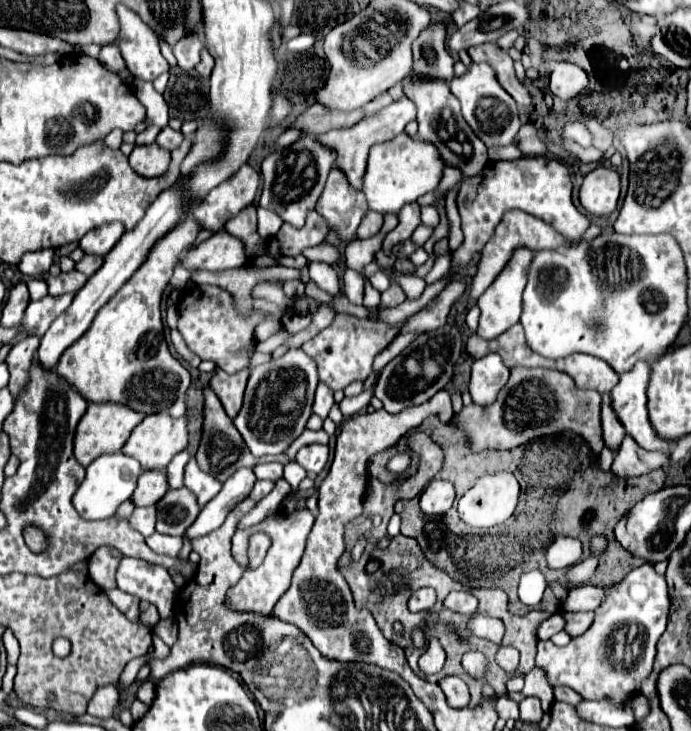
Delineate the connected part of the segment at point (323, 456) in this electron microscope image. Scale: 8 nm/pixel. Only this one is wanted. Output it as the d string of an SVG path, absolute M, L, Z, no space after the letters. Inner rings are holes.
M310 444L298 450L296 454L296 462L308 470L308 472L322 472L322 468L328 462L328 446L324 444Z

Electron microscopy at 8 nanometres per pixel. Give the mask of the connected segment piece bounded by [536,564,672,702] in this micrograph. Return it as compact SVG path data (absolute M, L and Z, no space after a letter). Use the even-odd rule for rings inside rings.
M644 564L640 568L634 568L620 584L614 584L606 588L606 600L596 610L596 618L586 630L586 634L572 638L564 648L554 646L548 642L538 642L538 654L536 654L536 666L540 666L548 682L552 686L570 686L578 694L582 694L584 700L604 700L610 698L614 702L622 702L632 694L638 694L640 682L652 672L652 662L656 654L656 642L666 630L668 614L670 614L670 594L668 584L664 576L656 574L652 564ZM624 626L642 626L646 632L646 642L642 644L642 654L630 668L622 668L612 660L612 634Z

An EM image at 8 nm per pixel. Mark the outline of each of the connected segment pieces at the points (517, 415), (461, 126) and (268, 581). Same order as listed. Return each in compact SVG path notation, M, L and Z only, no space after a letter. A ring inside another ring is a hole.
M512 368L510 380L498 392L494 404L486 408L478 404L464 406L456 416L458 426L470 434L470 446L474 452L494 448L512 450L532 438L558 434L562 430L574 430L582 434L594 454L604 448L602 424L600 424L600 392L582 390L568 374L546 368Z
M414 74L406 76L404 80L404 92L406 96L416 104L418 110L418 138L422 142L430 142L438 148L440 158L452 166L458 168L462 172L462 180L446 194L446 208L448 214L456 212L456 196L460 192L460 186L466 178L474 178L480 176L486 168L486 164L490 162L488 158L488 148L482 144L482 140L478 140L478 136L474 136L474 132L468 128L466 120L460 114L460 102L456 100L456 96L450 92L450 86L440 82L440 80L414 80Z
M302 510L302 512L290 512L290 514L278 514L272 518L266 518L246 530L236 530L236 534L232 536L232 556L234 560L244 568L244 574L240 578L240 582L228 590L228 606L242 610L242 612L262 612L262 614L270 614L274 604L282 598L282 594L286 592L286 588L290 588L290 578L292 572L296 570L296 566L300 564L300 558L304 554L306 548L306 538L312 530L314 524L314 516L310 514L310 510ZM254 532L266 532L272 538L272 546L268 548L268 554L264 558L264 562L256 568L250 570L248 568L248 556L246 556L246 546L248 546L248 538Z

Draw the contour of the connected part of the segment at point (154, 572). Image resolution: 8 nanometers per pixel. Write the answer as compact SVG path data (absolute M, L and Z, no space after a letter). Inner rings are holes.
M122 558L116 570L116 584L120 590L154 604L162 618L172 616L174 594L178 588L166 568L138 558Z

